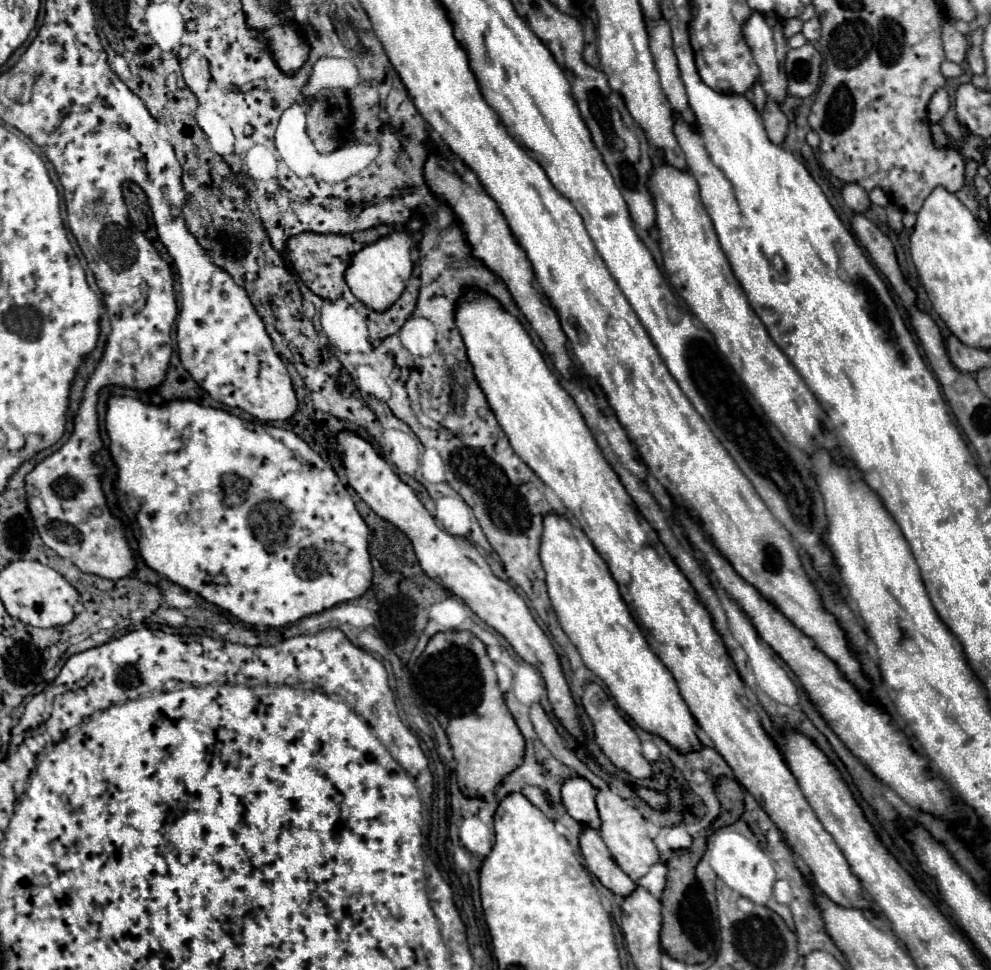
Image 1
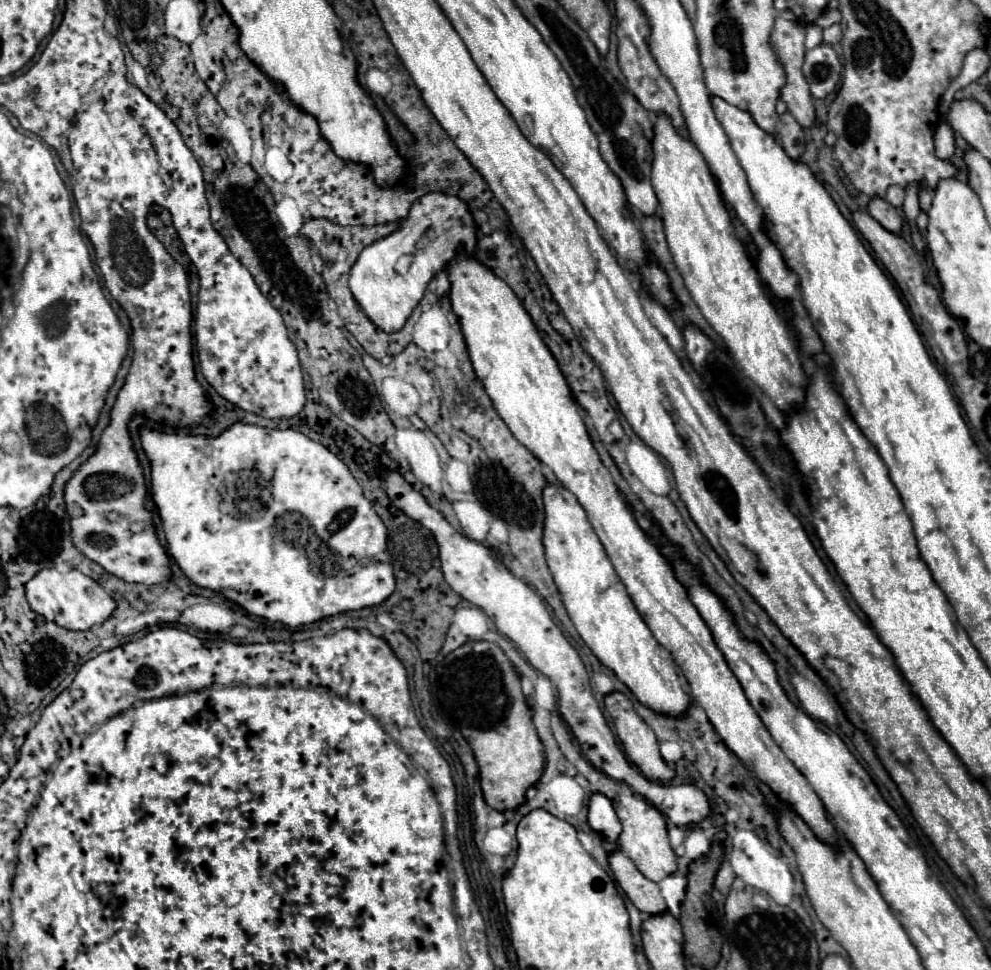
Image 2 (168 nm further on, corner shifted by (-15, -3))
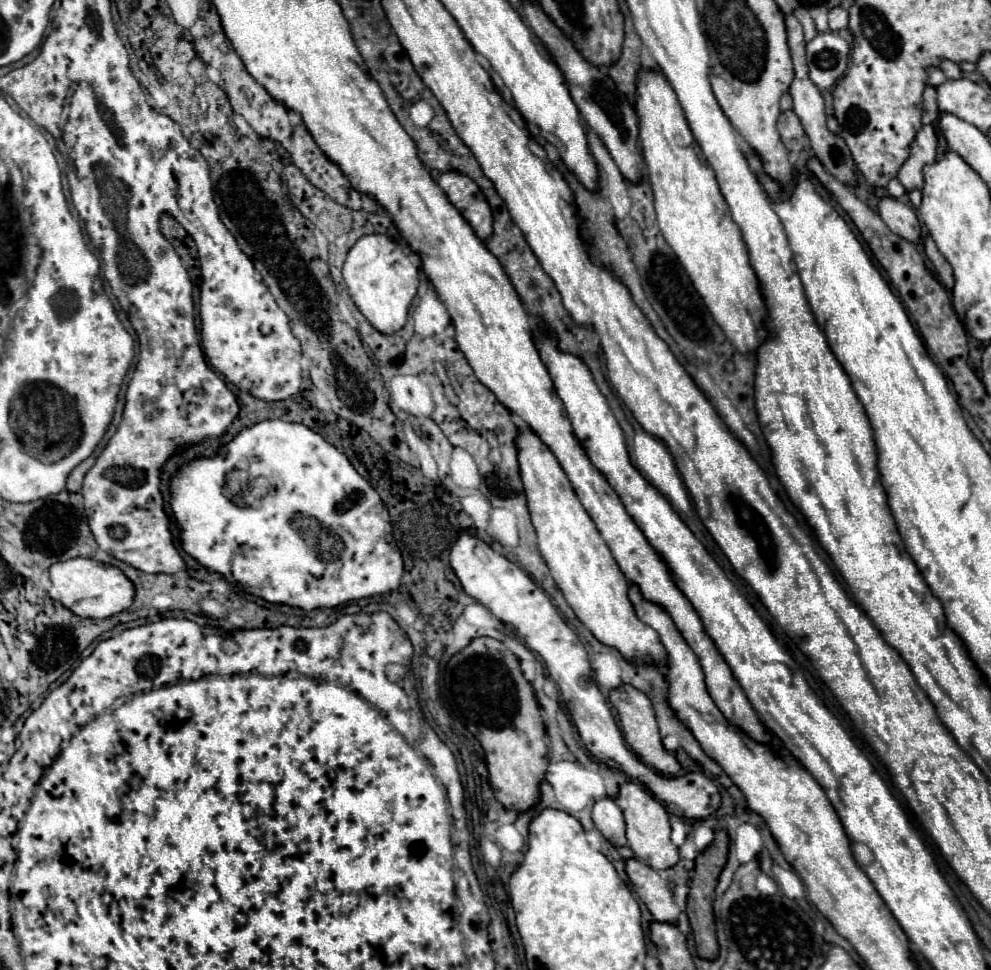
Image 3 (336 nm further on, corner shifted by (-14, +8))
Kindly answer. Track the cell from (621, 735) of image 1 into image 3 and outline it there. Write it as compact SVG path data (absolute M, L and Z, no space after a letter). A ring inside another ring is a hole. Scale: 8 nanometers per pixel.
M622 684L620 688L610 692L610 702L614 704L614 708L618 710L618 718L620 718L620 728L624 732L624 738L628 742L628 746L638 754L638 758L652 766L654 770L658 770L664 776L676 776L680 770L678 760L666 752L666 748L662 746L662 738L658 734L658 724L656 724L656 716L654 716L654 708L652 702L648 700L648 696L640 690L636 690L634 686Z

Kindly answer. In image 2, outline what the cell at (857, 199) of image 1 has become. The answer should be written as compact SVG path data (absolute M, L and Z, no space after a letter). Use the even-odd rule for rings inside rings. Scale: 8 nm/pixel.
M871 197L867 209L869 209L871 217L877 219L887 231L891 231L891 233L899 233L901 231L901 217L897 215L895 207L891 207L885 199Z

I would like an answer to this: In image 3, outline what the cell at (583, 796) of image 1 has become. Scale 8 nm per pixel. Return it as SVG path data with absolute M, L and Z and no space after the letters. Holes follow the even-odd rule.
M612 798L598 800L594 804L592 820L594 820L594 826L602 832L602 836L610 844L614 844L616 848L626 846L626 834L624 834L626 822L624 822L622 810L616 806L616 802Z

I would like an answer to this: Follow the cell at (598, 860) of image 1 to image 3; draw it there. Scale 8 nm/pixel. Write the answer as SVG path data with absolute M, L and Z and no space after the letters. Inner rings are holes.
M634 858L626 862L626 872L628 872L630 882L636 888L636 894L648 906L648 910L654 916L654 920L656 922L676 924L680 908L676 906L672 890L660 878L660 874L656 870L652 870L650 866L634 860Z

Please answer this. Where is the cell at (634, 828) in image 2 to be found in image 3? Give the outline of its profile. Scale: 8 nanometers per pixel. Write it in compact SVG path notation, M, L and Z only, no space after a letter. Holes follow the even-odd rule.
M624 782L614 802L624 812L628 846L634 850L636 858L642 864L650 866L652 870L672 868L680 858L678 858L678 848L670 840L670 822L668 822L668 812L664 810L664 806L648 792L644 784L638 784L638 782Z

